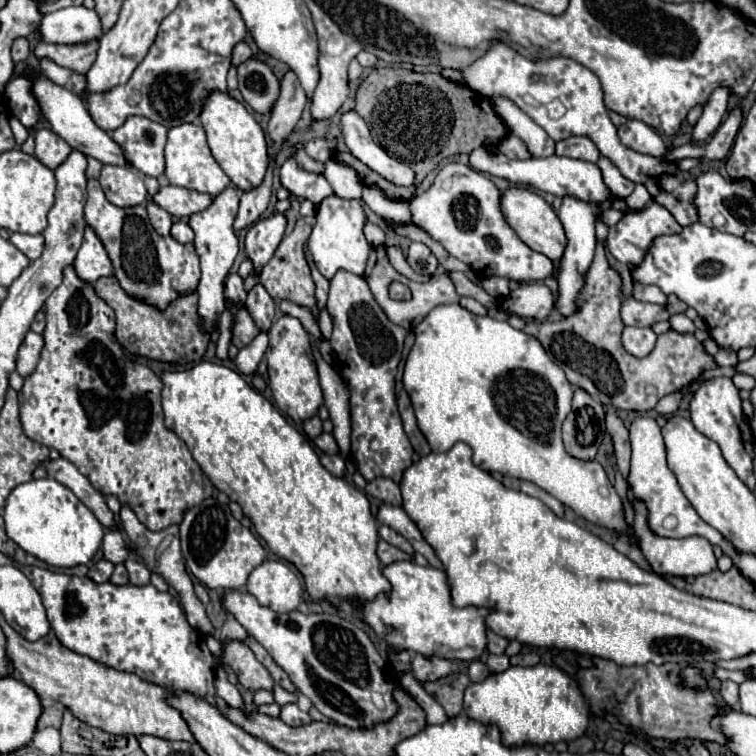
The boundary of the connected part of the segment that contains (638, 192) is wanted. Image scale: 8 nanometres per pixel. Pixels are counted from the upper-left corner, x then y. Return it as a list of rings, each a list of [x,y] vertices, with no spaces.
[[[637,185],[635,191],[625,199],[629,211],[641,211],[649,201],[651,201],[651,193],[647,191],[645,185]]]

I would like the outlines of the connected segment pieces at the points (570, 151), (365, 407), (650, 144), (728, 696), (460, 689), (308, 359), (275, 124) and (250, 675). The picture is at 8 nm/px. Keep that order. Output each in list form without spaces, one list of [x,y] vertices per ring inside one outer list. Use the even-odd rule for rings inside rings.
[[[567,137],[557,143],[557,155],[595,163],[601,153],[589,137]]]
[[[337,271],[331,279],[327,311],[333,319],[333,335],[329,343],[341,361],[341,377],[351,395],[351,455],[357,459],[359,473],[367,481],[375,477],[389,477],[401,483],[403,473],[413,465],[415,455],[403,431],[395,399],[395,375],[407,329],[393,325],[375,303],[367,281],[347,271]]]
[[[629,119],[627,125],[619,127],[619,139],[623,145],[627,145],[633,151],[643,153],[643,155],[663,157],[667,151],[659,133],[653,127],[645,125],[643,121],[637,121],[637,119]]]
[[[723,681],[719,693],[721,693],[721,697],[723,697],[733,709],[739,709],[739,685],[737,685],[737,683],[733,683],[733,681]]]
[[[453,673],[433,683],[425,683],[425,691],[431,693],[437,703],[445,709],[447,717],[455,717],[463,709],[463,693],[469,685],[469,677],[465,673]]]
[[[277,317],[269,329],[269,349],[265,353],[269,363],[269,387],[281,413],[293,421],[305,421],[317,415],[323,403],[323,393],[317,379],[317,367],[309,347],[309,333],[301,327],[295,317]]]
[[[293,71],[285,73],[285,77],[281,81],[281,93],[273,105],[269,129],[267,129],[275,143],[275,149],[279,149],[281,143],[285,141],[285,137],[295,129],[297,121],[301,119],[305,103],[307,103],[307,95],[305,95],[299,79],[295,77],[295,73]]]
[[[231,641],[223,647],[221,663],[229,665],[237,673],[239,683],[245,689],[251,689],[251,691],[267,689],[267,691],[271,691],[275,685],[269,671],[255,659],[253,651],[247,645],[243,645],[241,641]]]

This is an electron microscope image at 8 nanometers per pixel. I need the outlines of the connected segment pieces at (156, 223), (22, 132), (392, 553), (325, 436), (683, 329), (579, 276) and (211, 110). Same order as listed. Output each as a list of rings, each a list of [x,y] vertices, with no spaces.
[[[151,201],[147,203],[147,213],[149,213],[151,225],[155,227],[155,231],[157,231],[159,235],[169,235],[169,231],[171,231],[171,223],[173,223],[173,221],[171,221],[171,215],[169,215],[165,209],[153,205]]]
[[[11,117],[11,129],[13,129],[13,135],[15,135],[15,141],[17,141],[17,145],[21,147],[25,141],[27,141],[27,129],[15,119],[15,117]]]
[[[379,541],[377,555],[379,555],[383,565],[391,565],[391,563],[397,563],[397,561],[411,561],[411,555],[407,555],[405,551],[389,545],[387,541]]]
[[[321,433],[319,437],[313,439],[313,443],[315,443],[323,453],[327,453],[327,455],[335,455],[335,453],[337,453],[337,443],[335,443],[335,439],[333,439],[331,433]]]
[[[671,315],[669,323],[671,323],[671,329],[677,331],[677,333],[693,333],[695,331],[693,321],[685,315]]]
[[[565,195],[563,197],[563,205],[559,209],[559,219],[563,223],[563,229],[565,229],[565,235],[567,235],[567,247],[565,247],[565,253],[563,253],[563,259],[559,263],[561,267],[561,273],[557,277],[559,281],[559,299],[557,299],[557,307],[563,315],[569,315],[573,313],[575,309],[575,297],[583,285],[583,277],[593,261],[593,253],[595,253],[595,243],[597,243],[597,237],[595,237],[595,213],[593,213],[593,207],[585,201],[579,201],[571,195]]]
[[[213,93],[213,97],[209,97],[209,101],[205,103],[205,109],[201,111],[199,119],[207,133],[209,149],[221,169],[229,175],[231,183],[241,191],[251,191],[259,187],[269,169],[267,141],[261,125],[253,119],[245,105],[235,101],[227,93]]]

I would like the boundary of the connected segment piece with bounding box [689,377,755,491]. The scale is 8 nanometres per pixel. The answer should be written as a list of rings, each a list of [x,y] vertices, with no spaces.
[[[715,377],[715,379],[703,381],[701,387],[693,393],[693,399],[689,403],[689,413],[691,413],[691,423],[695,425],[695,429],[719,445],[729,467],[751,491],[755,491],[753,433],[751,433],[751,427],[743,421],[741,397],[733,381],[729,377]]]

